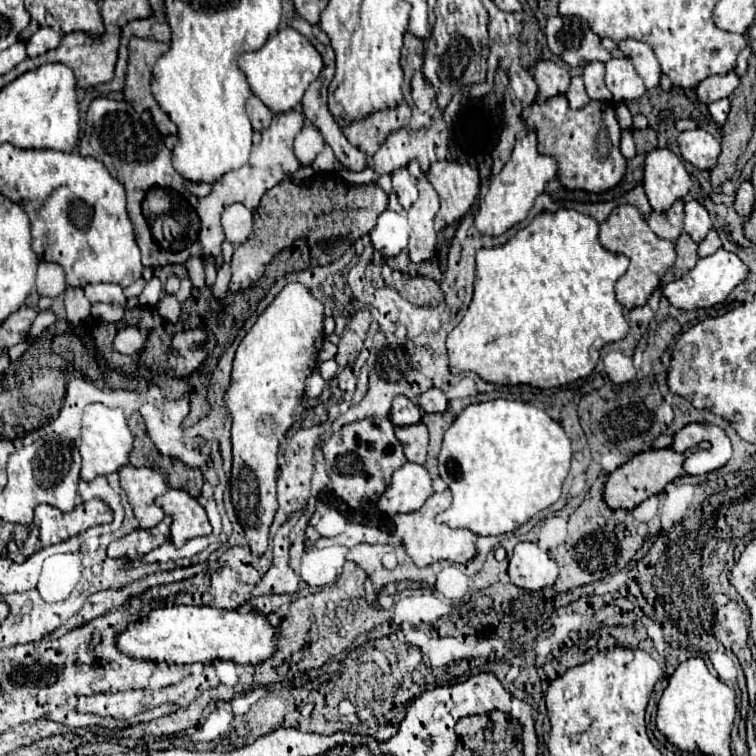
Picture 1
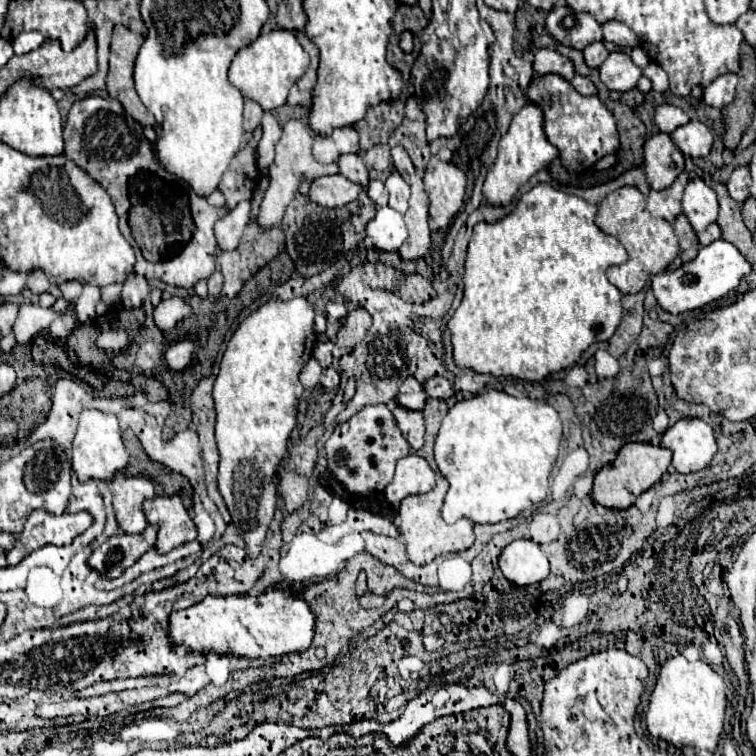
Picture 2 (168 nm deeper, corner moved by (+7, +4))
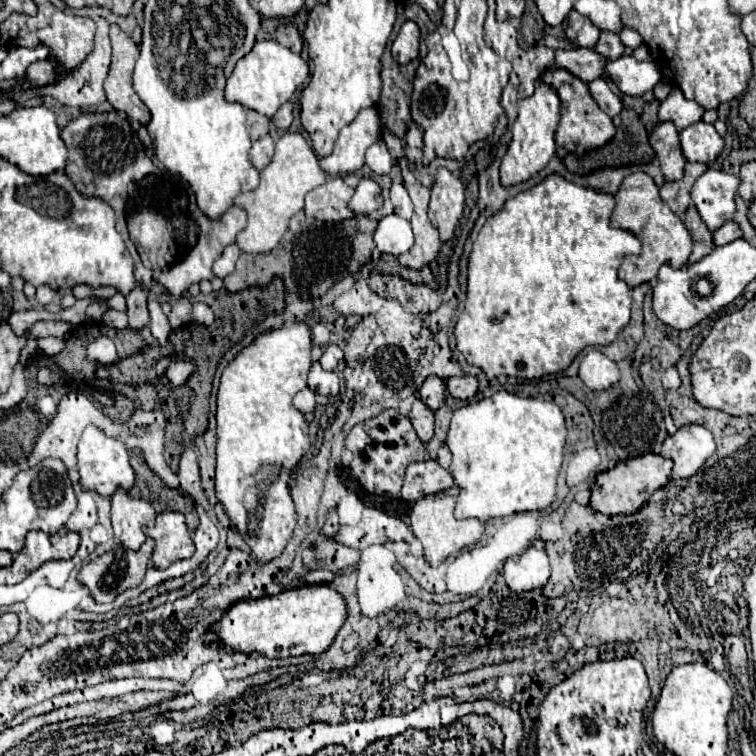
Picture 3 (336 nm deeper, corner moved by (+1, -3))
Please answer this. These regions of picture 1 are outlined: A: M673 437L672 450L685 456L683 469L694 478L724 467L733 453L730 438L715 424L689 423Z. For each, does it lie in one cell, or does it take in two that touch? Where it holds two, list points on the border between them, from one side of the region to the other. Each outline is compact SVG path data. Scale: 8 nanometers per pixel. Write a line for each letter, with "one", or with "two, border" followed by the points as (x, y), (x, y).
A: one

